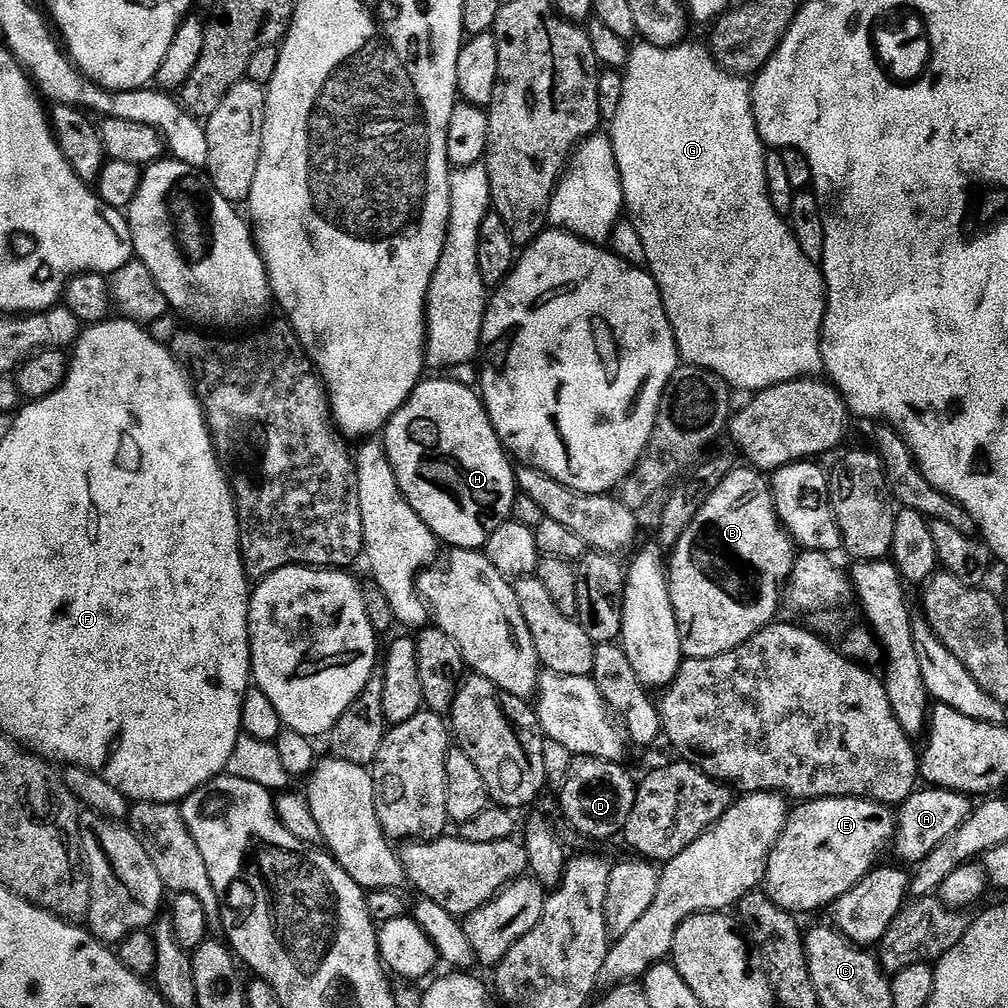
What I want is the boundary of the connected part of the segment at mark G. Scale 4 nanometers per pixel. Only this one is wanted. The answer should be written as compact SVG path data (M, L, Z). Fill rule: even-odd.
M640 42L637 48L635 45L629 51L622 86L622 106L618 106L618 114L614 114L610 122L614 158L618 162L622 178L626 216L637 228L642 246L645 247L646 267L662 294L662 302L674 330L681 361L710 368L737 389L745 388L748 394L755 394L789 379L788 360L801 360L804 364L817 363L818 341L820 331L824 328L826 307L824 273L817 261L802 254L802 246L798 246L787 219L780 216L771 205L764 161L766 145L760 139L760 131L752 113L752 90L749 81L720 67L705 45L703 48L700 44L688 43L665 46Z

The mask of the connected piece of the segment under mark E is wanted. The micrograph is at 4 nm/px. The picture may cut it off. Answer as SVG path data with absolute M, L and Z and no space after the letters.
M825 796L823 798L817 798L815 800L809 800L801 803L801 808L793 807L786 823L782 834L777 838L775 846L772 847L772 852L768 856L768 870L764 874L764 884L766 885L766 891L769 898L772 899L778 906L787 908L789 912L793 914L801 914L800 912L810 912L814 908L820 908L823 904L828 906L835 905L836 901L840 897L845 896L858 881L865 876L866 873L872 871L877 867L878 861L876 860L880 856L880 851L888 844L888 839L895 837L898 832L898 816L895 811L887 803L874 800L871 798L865 798L863 796Z

